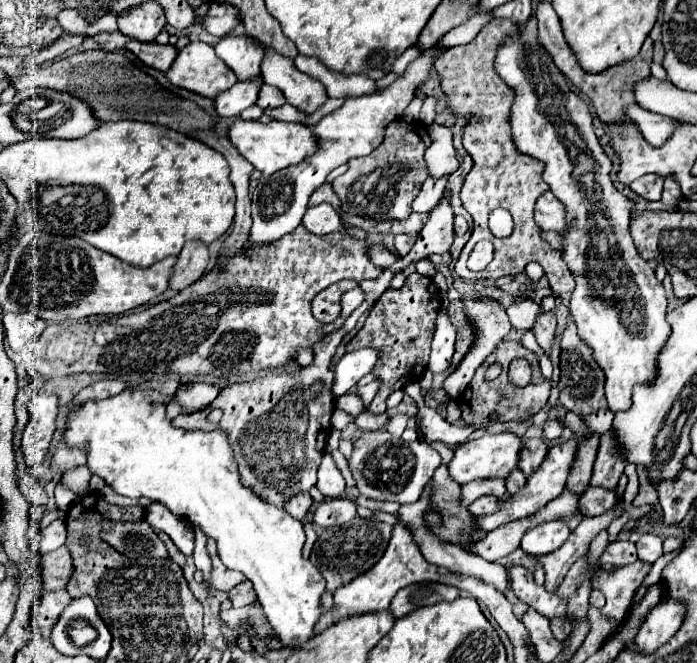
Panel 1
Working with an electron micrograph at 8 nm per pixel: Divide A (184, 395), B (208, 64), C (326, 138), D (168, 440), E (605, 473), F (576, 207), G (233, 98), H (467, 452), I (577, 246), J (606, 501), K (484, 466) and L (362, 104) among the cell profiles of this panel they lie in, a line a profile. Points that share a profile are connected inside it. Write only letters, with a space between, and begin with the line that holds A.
A
B
C L
D
E
F I
G
H K
J

